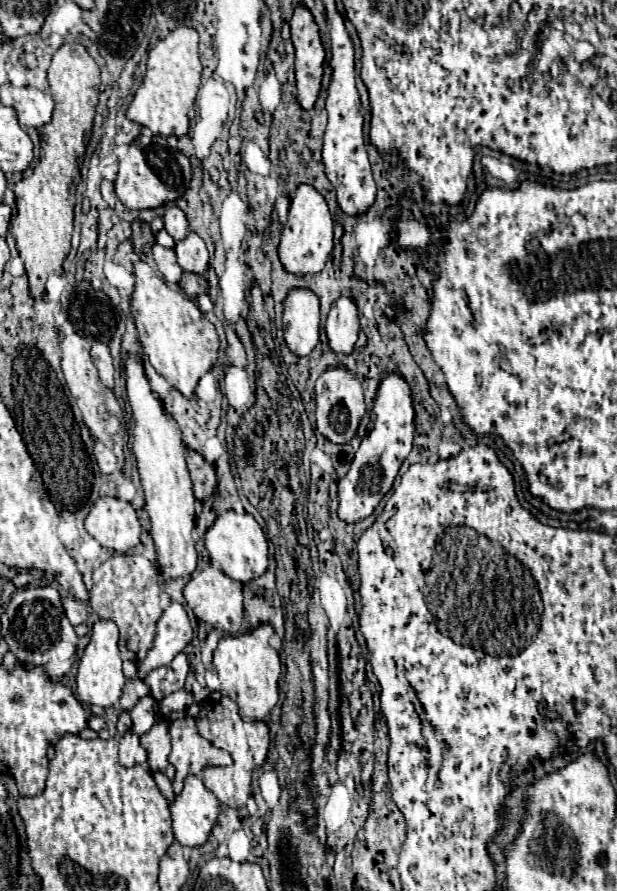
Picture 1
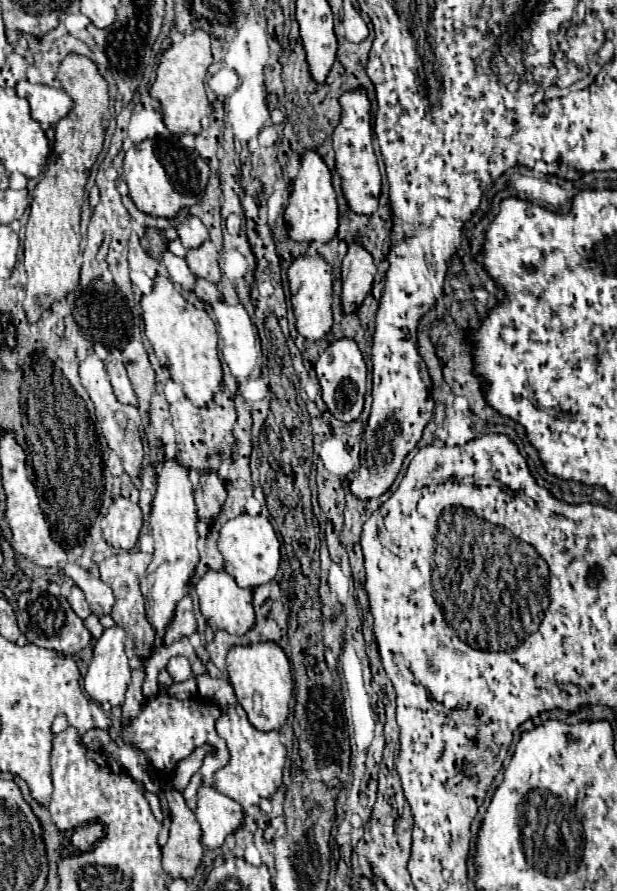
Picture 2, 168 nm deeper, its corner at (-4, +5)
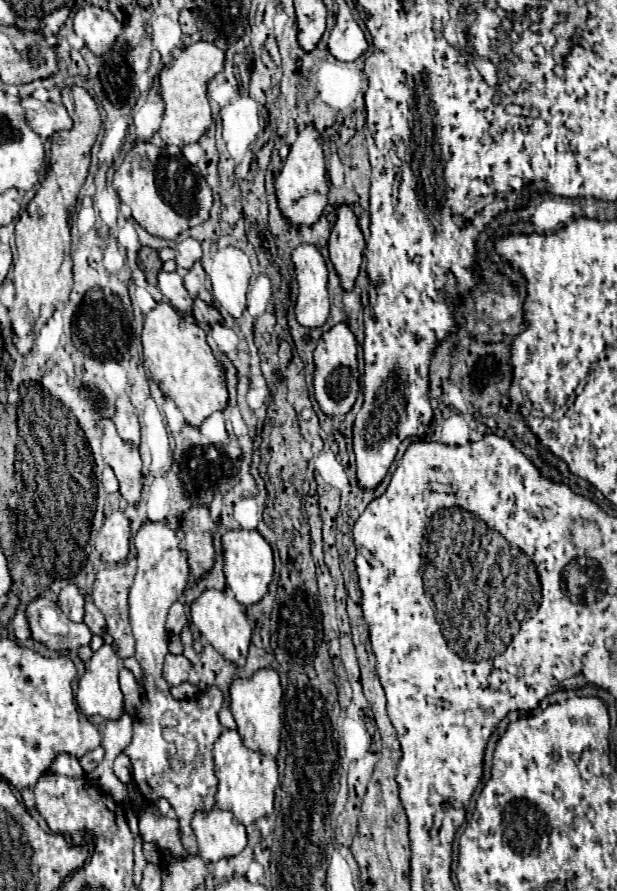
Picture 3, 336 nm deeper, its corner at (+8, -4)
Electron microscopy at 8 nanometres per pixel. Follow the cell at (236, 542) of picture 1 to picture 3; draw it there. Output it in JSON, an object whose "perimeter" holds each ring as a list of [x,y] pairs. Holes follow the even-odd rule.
{"perimeter":[[[230,530],[222,536],[226,586],[242,606],[252,606],[264,598],[274,576],[274,556],[270,544],[256,530]]]}

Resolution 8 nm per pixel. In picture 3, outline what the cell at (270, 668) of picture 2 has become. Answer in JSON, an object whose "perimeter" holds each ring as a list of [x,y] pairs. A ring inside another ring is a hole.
{"perimeter":[[[258,670],[252,678],[234,680],[230,686],[230,710],[244,744],[260,754],[278,756],[282,732],[282,686],[276,670]]]}

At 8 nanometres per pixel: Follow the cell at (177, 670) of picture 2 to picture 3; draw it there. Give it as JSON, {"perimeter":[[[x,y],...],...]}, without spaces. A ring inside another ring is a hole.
{"perimeter":[[[168,654],[164,660],[164,678],[170,686],[178,686],[182,682],[188,680],[188,672],[190,672],[190,660],[182,654]]]}

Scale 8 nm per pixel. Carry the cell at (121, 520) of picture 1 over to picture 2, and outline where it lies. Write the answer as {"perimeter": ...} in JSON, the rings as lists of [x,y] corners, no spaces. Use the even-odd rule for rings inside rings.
{"perimeter":[[[126,497],[114,499],[106,513],[106,525],[102,529],[108,545],[116,549],[132,549],[138,541],[138,533],[142,529],[142,511],[138,503],[132,503]]]}

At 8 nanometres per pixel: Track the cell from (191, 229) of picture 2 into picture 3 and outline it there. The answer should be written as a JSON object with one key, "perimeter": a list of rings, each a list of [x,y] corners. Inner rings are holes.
{"perimeter":[[[184,238],[178,246],[176,246],[176,264],[178,270],[188,270],[192,268],[192,264],[196,260],[202,258],[202,248],[200,242],[194,238]]]}

